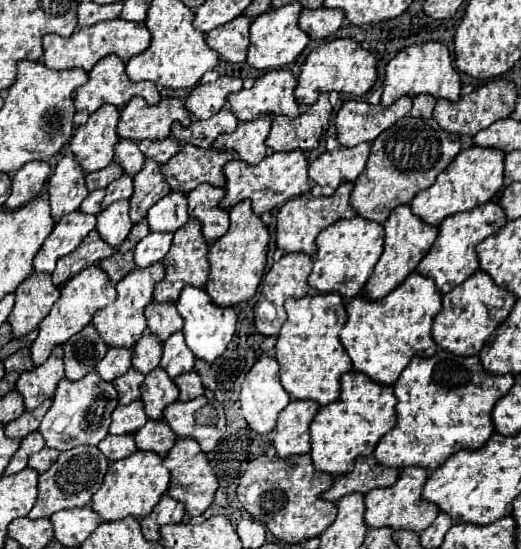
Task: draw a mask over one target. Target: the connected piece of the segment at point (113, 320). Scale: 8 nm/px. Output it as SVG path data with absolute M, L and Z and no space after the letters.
M153 263L145 269L133 269L117 283L117 299L111 305L107 305L105 309L99 309L93 317L93 325L97 327L99 335L103 337L103 341L109 347L133 347L139 341L139 337L147 329L143 309L145 309L145 305L149 305L153 301L153 287L163 277L165 277L165 265Z

